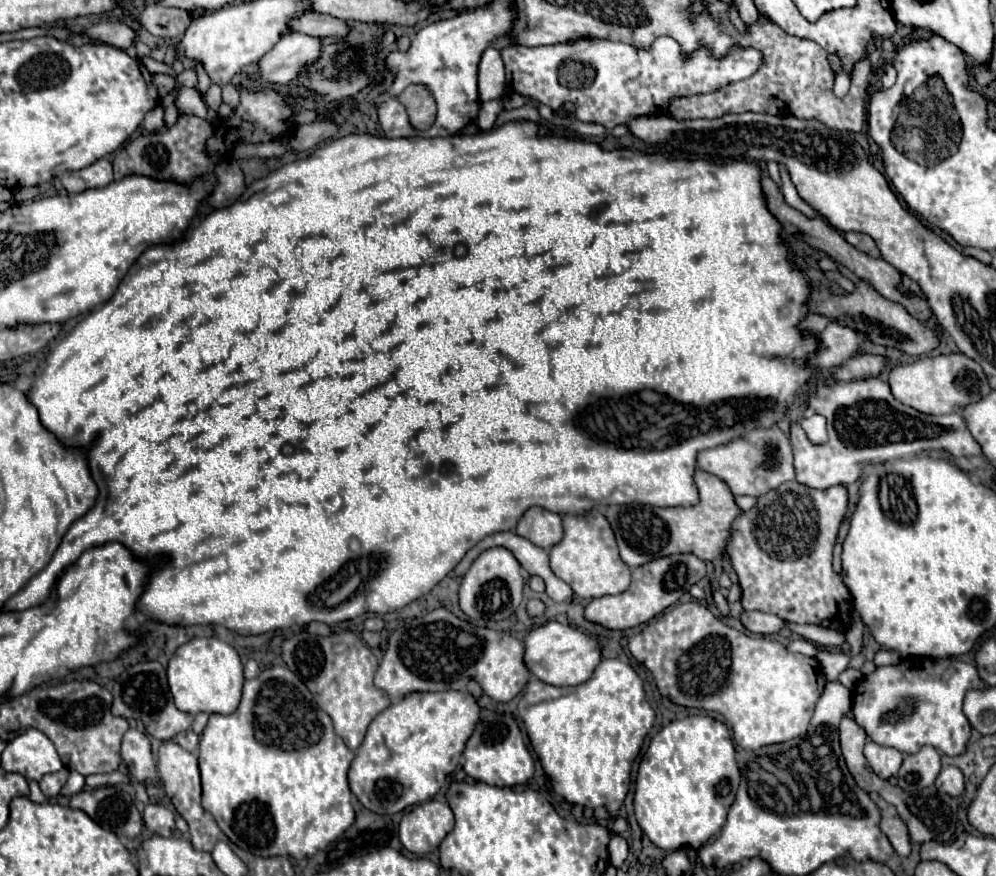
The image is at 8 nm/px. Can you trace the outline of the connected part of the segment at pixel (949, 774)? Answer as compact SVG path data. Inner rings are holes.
M945 766L935 782L935 788L949 794L949 796L961 796L965 790L965 780L963 780L963 772L955 766Z

